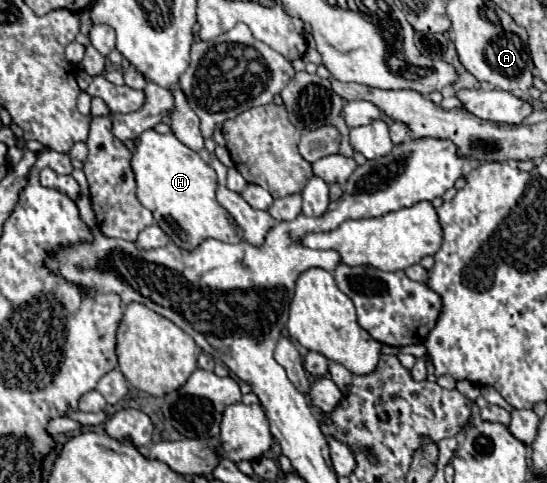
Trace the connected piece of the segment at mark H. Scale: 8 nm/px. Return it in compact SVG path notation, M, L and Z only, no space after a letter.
M154 129L144 131L144 135L138 139L140 143L132 155L132 169L138 183L138 201L154 213L158 227L176 247L194 251L206 239L218 239L224 243L240 243L244 239L240 227L216 201L216 171L204 163L196 151L188 149L172 133L160 135Z

